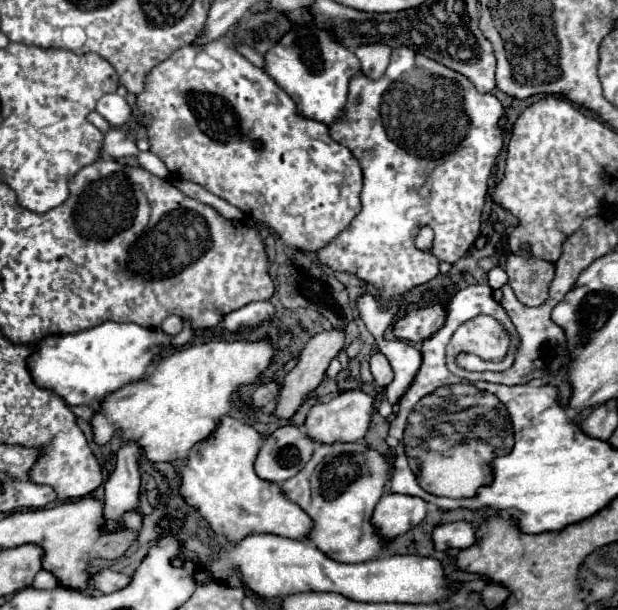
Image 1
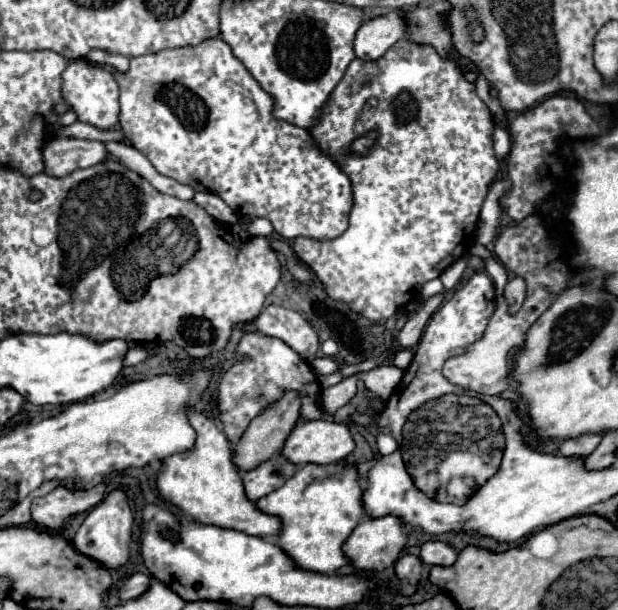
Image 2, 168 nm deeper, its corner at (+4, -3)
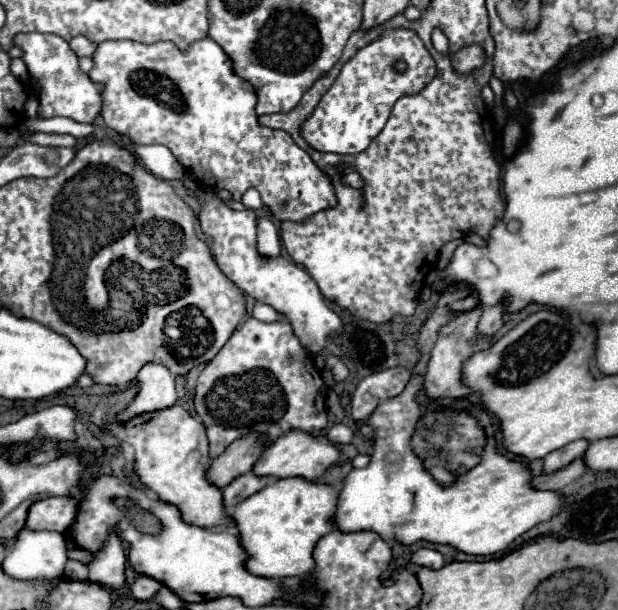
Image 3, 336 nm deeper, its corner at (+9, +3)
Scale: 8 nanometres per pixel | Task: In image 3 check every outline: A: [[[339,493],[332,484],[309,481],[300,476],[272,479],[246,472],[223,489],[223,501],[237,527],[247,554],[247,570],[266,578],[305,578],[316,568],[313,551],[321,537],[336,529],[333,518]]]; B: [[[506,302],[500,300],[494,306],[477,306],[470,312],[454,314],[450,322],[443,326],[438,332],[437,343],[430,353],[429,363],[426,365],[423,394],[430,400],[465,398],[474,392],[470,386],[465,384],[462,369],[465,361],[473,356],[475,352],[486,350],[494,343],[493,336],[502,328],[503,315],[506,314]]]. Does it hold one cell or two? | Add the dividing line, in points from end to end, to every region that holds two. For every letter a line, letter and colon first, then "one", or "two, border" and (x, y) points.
A: two, border (272, 479), (259, 491), (246, 497), (231, 513)
B: two, border (484, 307), (477, 320), (476, 330), (479, 334), (492, 336)

